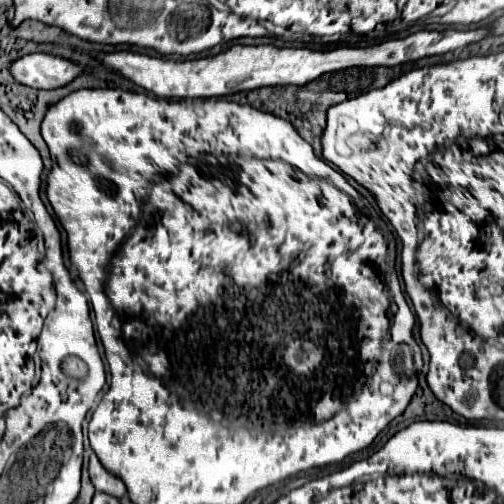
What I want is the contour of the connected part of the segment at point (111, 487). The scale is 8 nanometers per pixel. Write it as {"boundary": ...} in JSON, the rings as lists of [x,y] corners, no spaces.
{"boundary":[[[90,454],[88,472],[90,472],[90,480],[98,492],[106,492],[116,498],[122,498],[126,494],[126,486],[118,480],[118,476],[114,476],[112,472],[106,472],[106,468],[102,468],[102,462],[94,454]]]}

